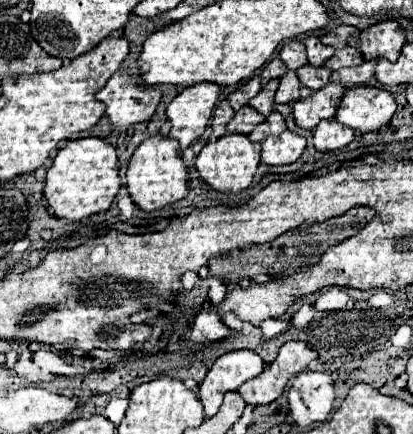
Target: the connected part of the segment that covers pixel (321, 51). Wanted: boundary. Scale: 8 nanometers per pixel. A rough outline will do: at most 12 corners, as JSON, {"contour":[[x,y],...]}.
{"contour":[[318,37],[306,39],[308,63],[322,67],[334,55],[334,47],[326,47]]}

